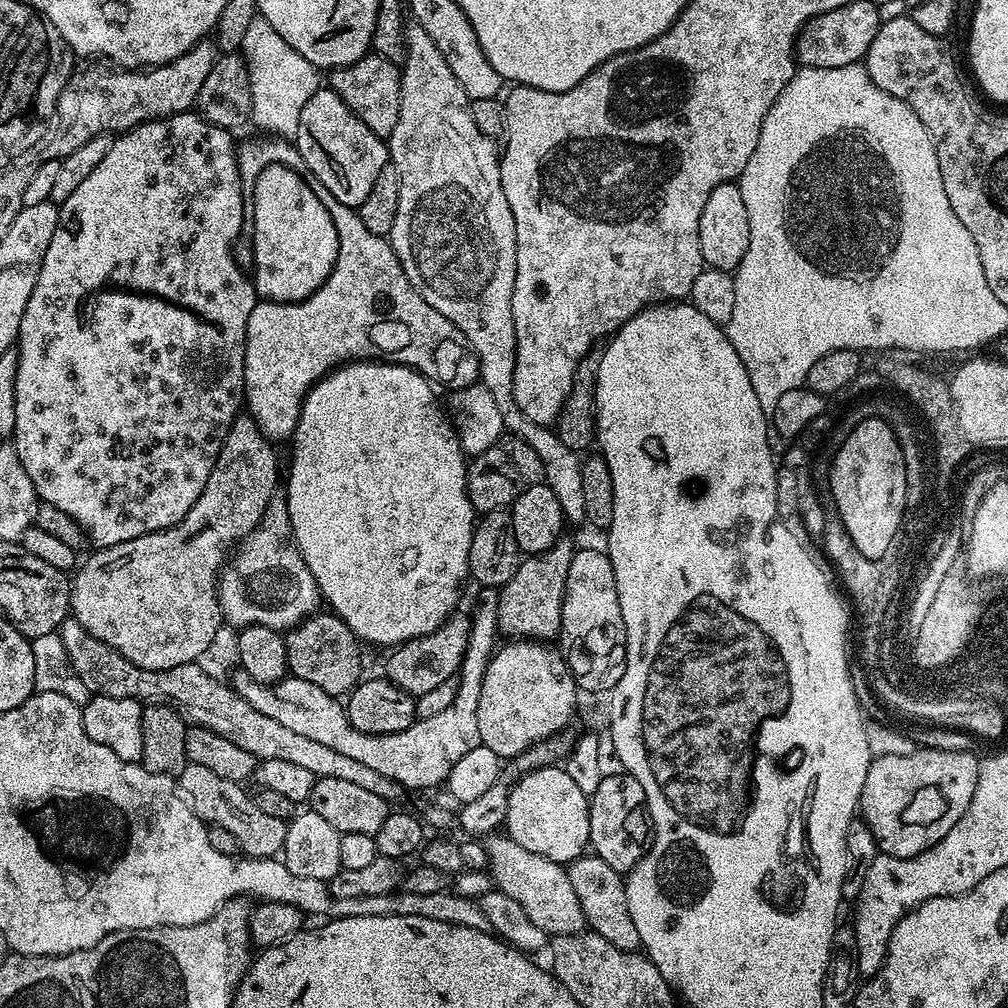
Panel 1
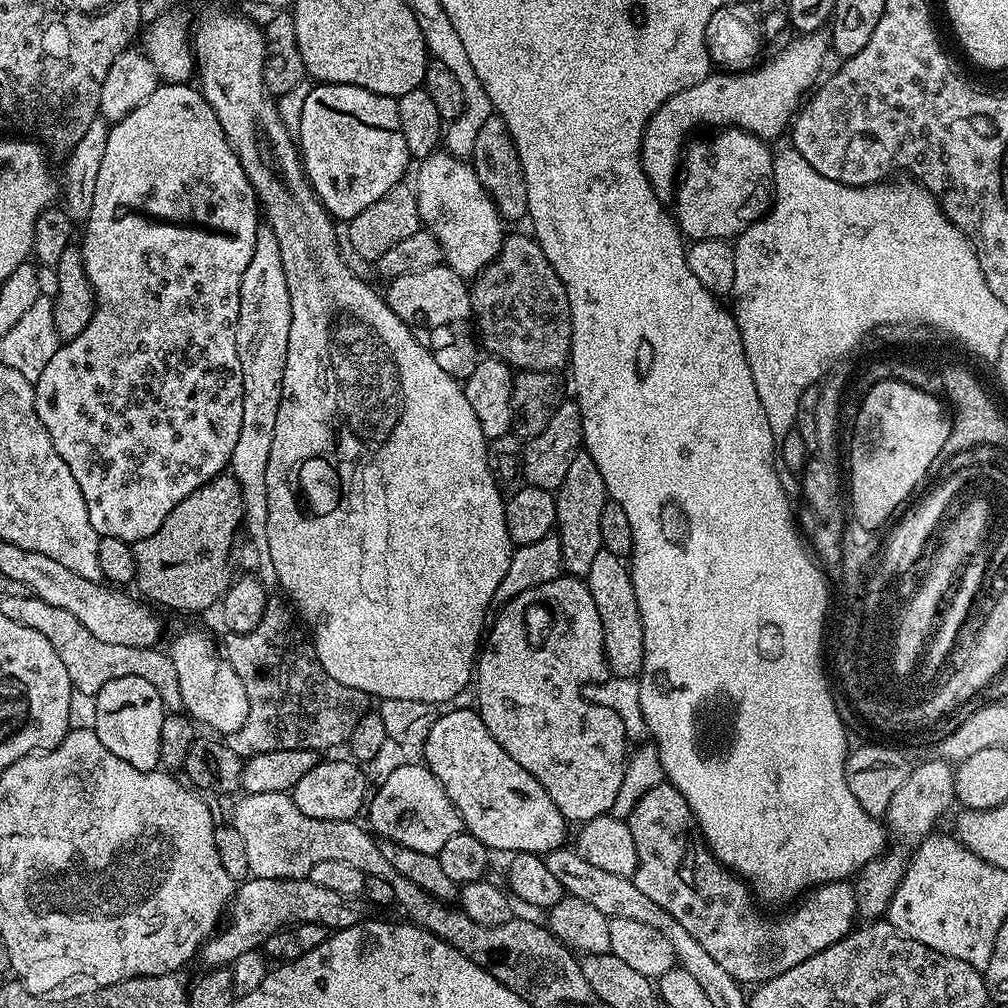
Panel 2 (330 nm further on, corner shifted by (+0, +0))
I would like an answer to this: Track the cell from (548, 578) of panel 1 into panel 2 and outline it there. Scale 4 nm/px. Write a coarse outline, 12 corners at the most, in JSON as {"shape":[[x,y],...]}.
{"shape":[[581,450],[554,495],[564,572],[590,574],[610,500]]}

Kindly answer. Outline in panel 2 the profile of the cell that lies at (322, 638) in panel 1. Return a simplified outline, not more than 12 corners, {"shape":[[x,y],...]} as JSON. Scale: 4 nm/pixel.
{"shape":[[293,609],[222,655],[250,702],[226,740],[243,758],[323,753],[370,708],[322,670]]}

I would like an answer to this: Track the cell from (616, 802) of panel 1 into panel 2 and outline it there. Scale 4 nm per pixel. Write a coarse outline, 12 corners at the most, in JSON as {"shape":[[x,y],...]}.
{"shape":[[670,783],[626,821],[633,883],[741,986],[853,931],[831,880],[781,916],[702,847]]}

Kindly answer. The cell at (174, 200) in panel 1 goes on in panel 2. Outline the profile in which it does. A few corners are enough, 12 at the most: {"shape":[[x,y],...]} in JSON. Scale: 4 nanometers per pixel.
{"shape":[[199,87],[111,125],[36,380],[90,526],[231,462],[258,201]]}

